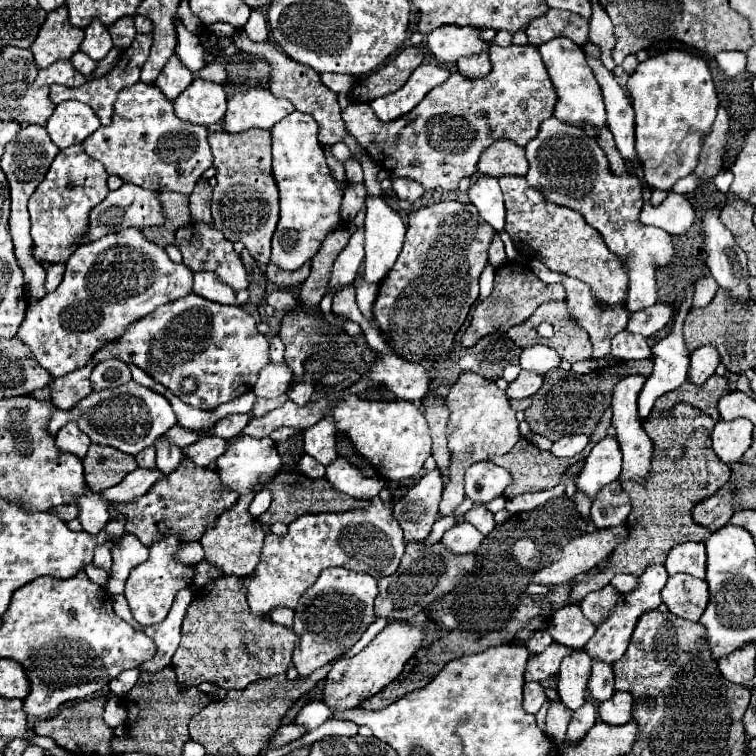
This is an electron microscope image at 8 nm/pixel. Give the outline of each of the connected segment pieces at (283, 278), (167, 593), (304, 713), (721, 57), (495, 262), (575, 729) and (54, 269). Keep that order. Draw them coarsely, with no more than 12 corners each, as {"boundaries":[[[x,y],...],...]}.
{"boundaries":[[[311,263],[297,271],[267,265],[267,277],[281,289],[295,289],[307,279]],[[163,537],[125,587],[133,619],[159,625],[193,567],[173,559],[177,537]],[[323,701],[307,703],[297,723],[317,729],[331,717]],[[721,51],[715,59],[727,75],[746,69],[741,51]],[[495,233],[489,245],[489,263],[501,267],[505,259],[503,241]],[[593,703],[581,705],[569,723],[565,743],[579,741],[597,723]],[[65,265],[47,267],[47,291],[55,291]]]}

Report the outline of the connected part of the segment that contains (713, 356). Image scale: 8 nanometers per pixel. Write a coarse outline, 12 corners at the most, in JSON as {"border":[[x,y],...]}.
{"border":[[711,345],[691,353],[689,381],[705,383],[721,363]]}

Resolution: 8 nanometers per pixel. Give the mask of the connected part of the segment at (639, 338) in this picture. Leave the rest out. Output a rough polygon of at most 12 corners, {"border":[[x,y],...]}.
{"border":[[621,331],[613,337],[611,355],[623,361],[649,359],[643,335]]}

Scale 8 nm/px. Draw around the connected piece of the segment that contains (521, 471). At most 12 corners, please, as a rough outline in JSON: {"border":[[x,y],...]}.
{"border":[[607,407],[590,443],[572,458],[555,457],[521,437],[489,461],[513,473],[505,497],[553,489],[565,469],[586,458],[607,435]]}

